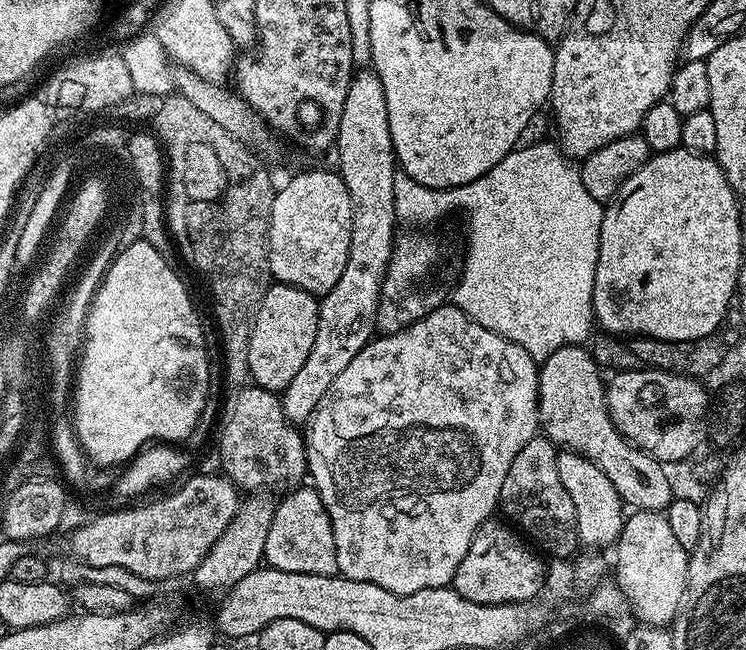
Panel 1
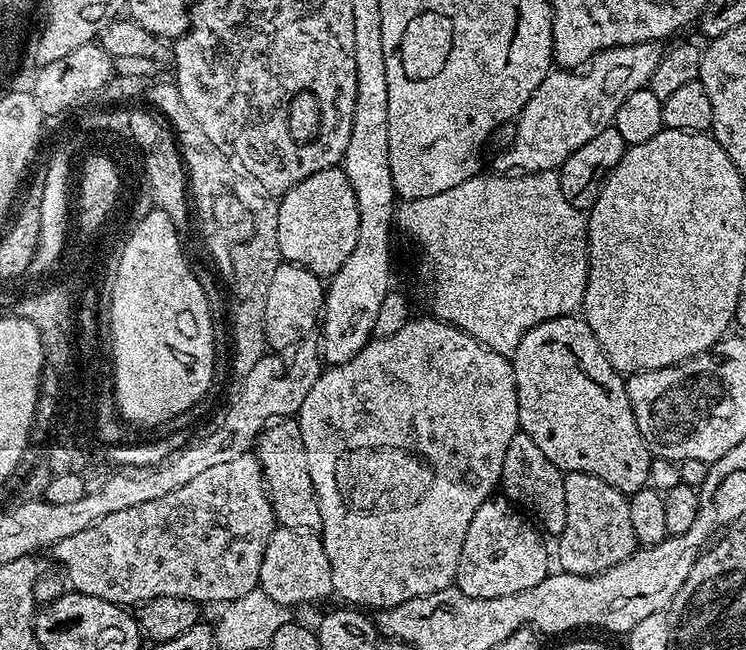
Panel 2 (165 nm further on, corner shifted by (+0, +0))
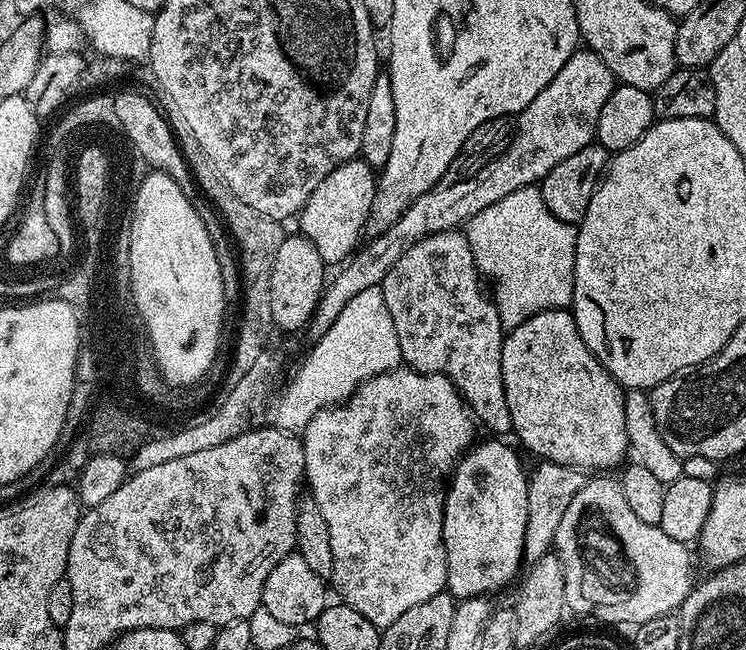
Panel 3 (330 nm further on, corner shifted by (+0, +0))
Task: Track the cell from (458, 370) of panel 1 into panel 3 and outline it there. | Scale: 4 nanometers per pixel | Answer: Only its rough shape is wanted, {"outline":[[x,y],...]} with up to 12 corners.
{"outline":[[391,368],[302,429],[339,599],[445,591],[442,481],[474,417]]}

